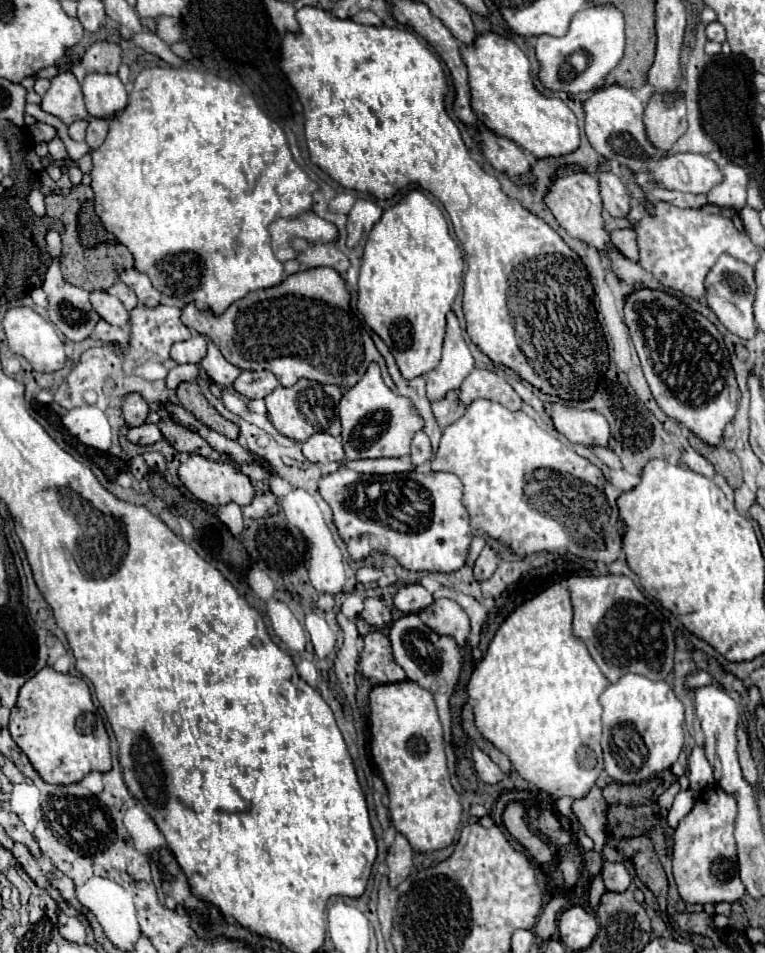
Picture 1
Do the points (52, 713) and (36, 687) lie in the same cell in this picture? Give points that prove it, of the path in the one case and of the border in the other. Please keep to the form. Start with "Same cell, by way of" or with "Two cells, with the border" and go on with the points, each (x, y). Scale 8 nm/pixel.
Same cell, by way of (51, 701)

